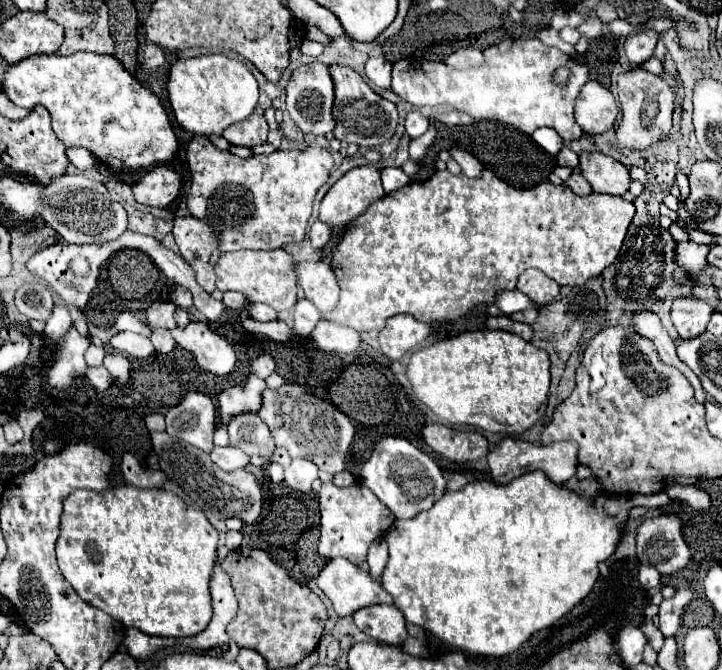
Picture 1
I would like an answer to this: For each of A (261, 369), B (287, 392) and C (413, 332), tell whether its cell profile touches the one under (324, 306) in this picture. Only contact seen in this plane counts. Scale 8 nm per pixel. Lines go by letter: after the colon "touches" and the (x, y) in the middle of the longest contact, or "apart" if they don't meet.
A: apart
B: apart
C: apart

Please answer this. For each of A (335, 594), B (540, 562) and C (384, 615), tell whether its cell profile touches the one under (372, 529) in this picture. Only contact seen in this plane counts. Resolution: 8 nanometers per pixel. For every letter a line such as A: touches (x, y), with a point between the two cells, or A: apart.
A: touches (346, 560)
B: touches (388, 527)
C: apart

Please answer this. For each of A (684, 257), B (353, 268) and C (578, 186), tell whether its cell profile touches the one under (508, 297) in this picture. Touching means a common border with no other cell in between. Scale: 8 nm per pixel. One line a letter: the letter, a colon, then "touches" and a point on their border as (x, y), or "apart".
A: apart
B: touches (502, 290)
C: apart

